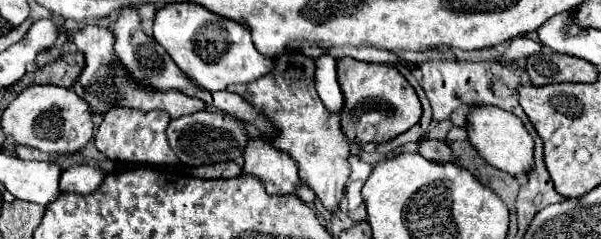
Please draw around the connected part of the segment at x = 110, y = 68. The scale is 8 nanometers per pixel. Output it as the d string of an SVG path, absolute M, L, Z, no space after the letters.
M85 26L83 30L67 30L67 36L73 44L77 44L79 52L85 54L87 66L79 76L79 82L75 82L73 90L93 108L93 112L101 112L105 114L107 110L111 110L113 106L129 106L129 108L137 108L141 112L149 112L149 110L165 110L167 114L171 114L171 118L179 118L191 112L199 112L205 108L205 104L199 98L189 98L183 92L177 90L169 90L169 92L153 92L149 88L137 86L131 82L129 74L115 62L113 58L113 44L115 38L109 32L109 28L103 26Z

